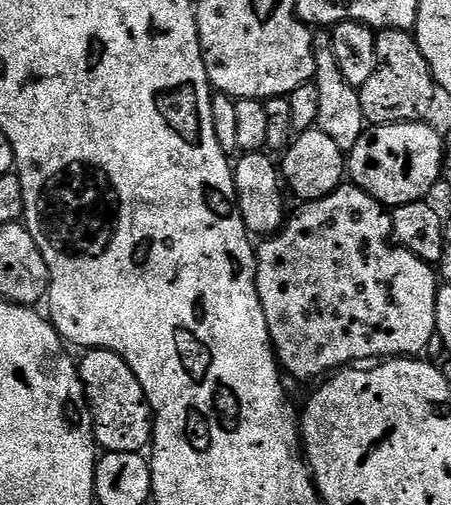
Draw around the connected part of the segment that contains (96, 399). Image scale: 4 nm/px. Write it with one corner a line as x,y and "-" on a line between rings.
87,349
83,354
86,355
78,362
78,375
86,390
86,402
94,421
94,439
106,452
143,453
147,449
145,446
149,447
154,437
154,414
144,396
144,388
140,388
140,380
136,380
132,368
128,368
128,364
124,364
124,360
116,356
116,352

